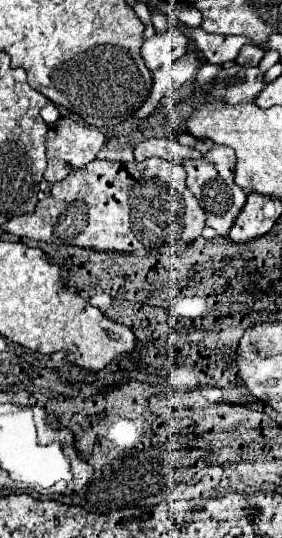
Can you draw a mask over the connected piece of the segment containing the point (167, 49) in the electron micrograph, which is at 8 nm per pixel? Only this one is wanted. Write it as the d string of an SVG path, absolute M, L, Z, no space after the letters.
M170 27L168 33L164 35L154 35L150 39L146 39L142 43L142 49L140 49L140 55L146 63L146 67L150 71L156 71L156 69L162 69L166 65L172 65L178 57L182 57L186 53L186 37L182 35L180 27Z

